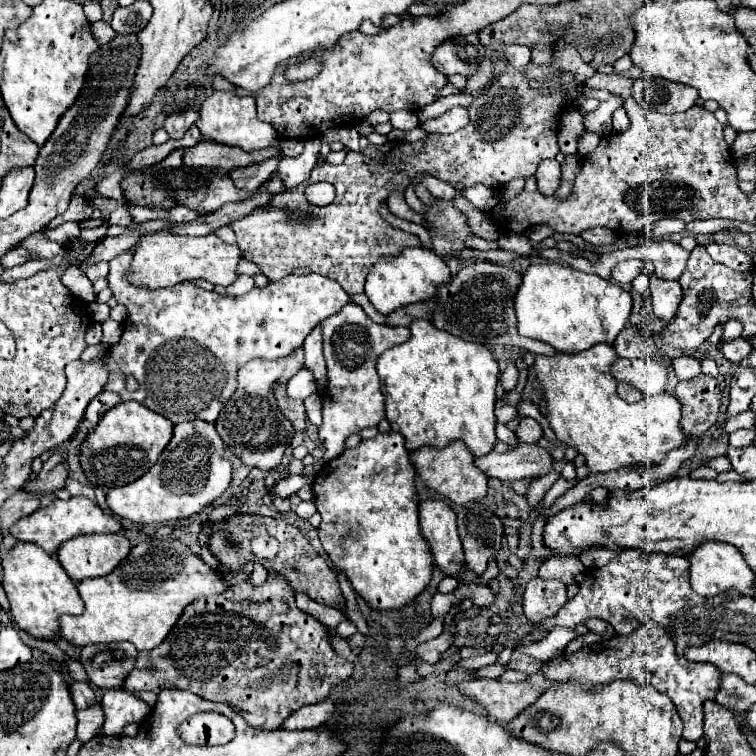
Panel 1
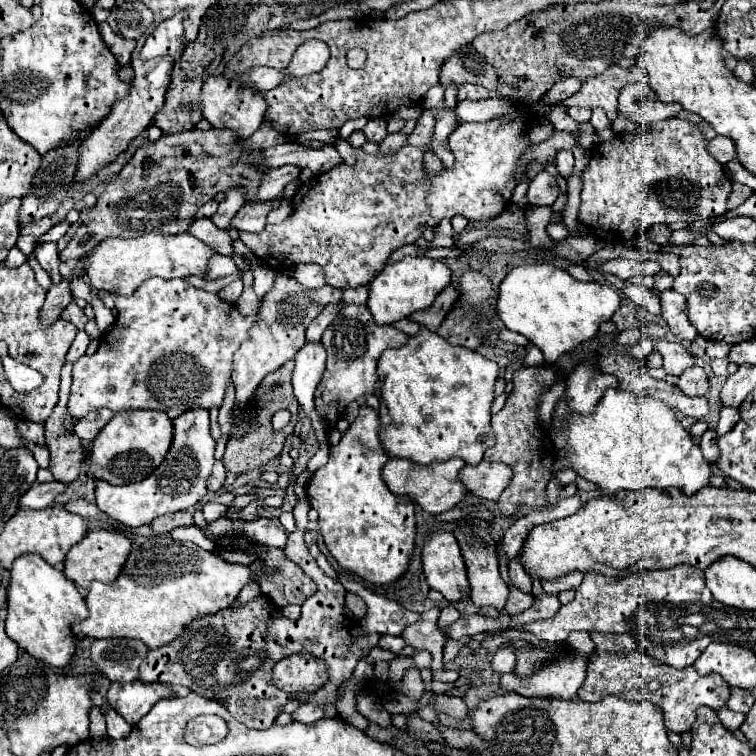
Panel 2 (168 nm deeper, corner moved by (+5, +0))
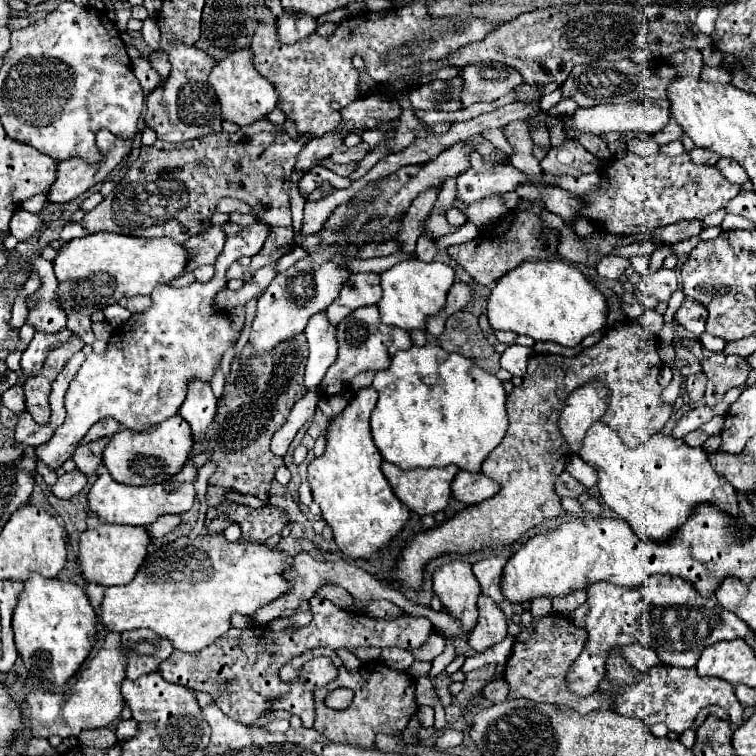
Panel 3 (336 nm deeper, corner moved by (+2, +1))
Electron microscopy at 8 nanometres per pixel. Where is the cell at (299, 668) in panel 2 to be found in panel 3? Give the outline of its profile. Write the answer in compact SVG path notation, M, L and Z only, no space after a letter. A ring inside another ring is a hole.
M312 649L310 653L302 653L300 657L294 657L294 661L290 661L282 667L282 671L280 671L282 681L294 681L298 677L298 669L308 659L312 659L316 655L330 657L332 663L338 667L338 679L332 681L330 685L314 691L314 705L316 705L314 729L318 729L318 733L322 733L328 741L334 741L334 743L346 743L346 745L358 745L362 749L372 749L378 733L386 733L386 735L396 737L398 733L404 731L410 717L418 709L416 699L414 699L414 679L408 673L390 669L386 665L382 665L382 667L360 667L358 671L352 673L344 667L340 657L332 649ZM338 687L347 687L356 693L352 705L346 711L334 711L334 709L328 709L324 704L326 695Z

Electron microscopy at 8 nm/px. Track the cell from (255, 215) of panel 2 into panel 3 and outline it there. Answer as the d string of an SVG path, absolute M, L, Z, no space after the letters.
M258 221L230 235L215 263L214 277L206 283L192 283L180 289L158 285L150 295L152 307L144 313L134 313L126 325L118 327L104 355L92 353L86 357L66 395L66 421L56 429L50 441L36 447L38 461L56 471L72 457L86 431L106 417L114 417L132 431L144 431L176 415L186 399L186 381L210 381L222 353L232 345L230 339L234 331L230 319L214 307L214 295L226 287L226 271L238 257L256 255L268 233L270 227Z

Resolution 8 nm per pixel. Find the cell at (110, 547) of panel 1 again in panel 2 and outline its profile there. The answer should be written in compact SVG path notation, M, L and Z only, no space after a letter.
M99 528L99 530L91 530L79 544L75 544L67 556L65 556L65 568L63 568L63 574L75 582L79 588L87 588L93 580L99 580L99 582L113 582L125 560L127 560L127 554L131 550L131 540L125 538L121 532L115 532L115 530L105 530L105 528Z

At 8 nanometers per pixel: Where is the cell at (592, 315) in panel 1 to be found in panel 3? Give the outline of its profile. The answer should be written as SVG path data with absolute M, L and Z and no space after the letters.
M562 261L520 263L504 273L488 299L488 321L492 329L528 335L534 341L552 341L576 347L584 337L606 325L606 297L572 265Z

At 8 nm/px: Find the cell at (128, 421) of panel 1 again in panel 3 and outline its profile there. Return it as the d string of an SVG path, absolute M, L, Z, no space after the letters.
M174 415L148 431L136 433L130 429L122 429L116 435L112 435L110 443L104 449L104 465L108 467L112 479L116 479L118 483L132 487L156 485L168 481L186 465L186 461L190 459L192 445L194 439L190 425L186 425L186 421L180 415Z

